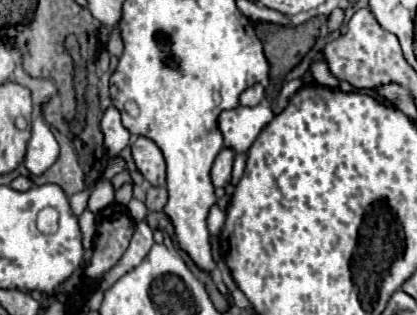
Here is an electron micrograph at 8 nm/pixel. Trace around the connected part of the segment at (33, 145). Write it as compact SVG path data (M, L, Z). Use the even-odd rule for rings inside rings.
M35 112L33 124L31 124L31 138L27 144L27 156L25 166L33 176L41 176L59 156L59 144L43 120L43 114Z

